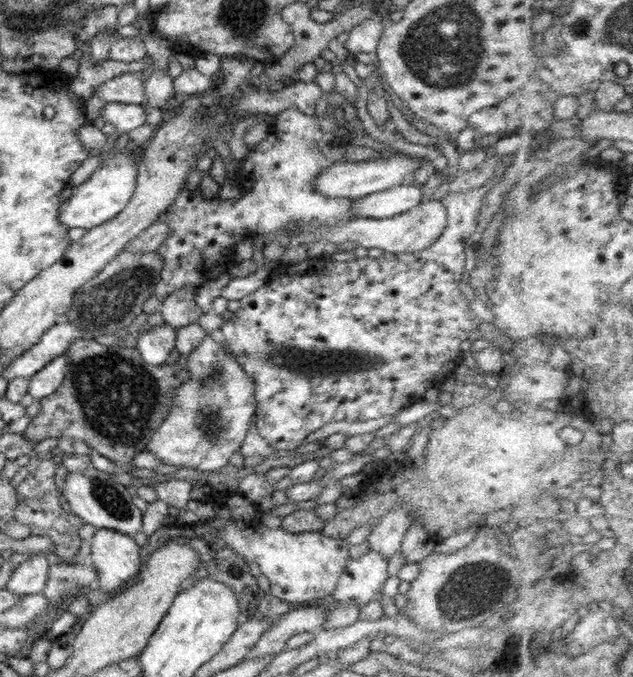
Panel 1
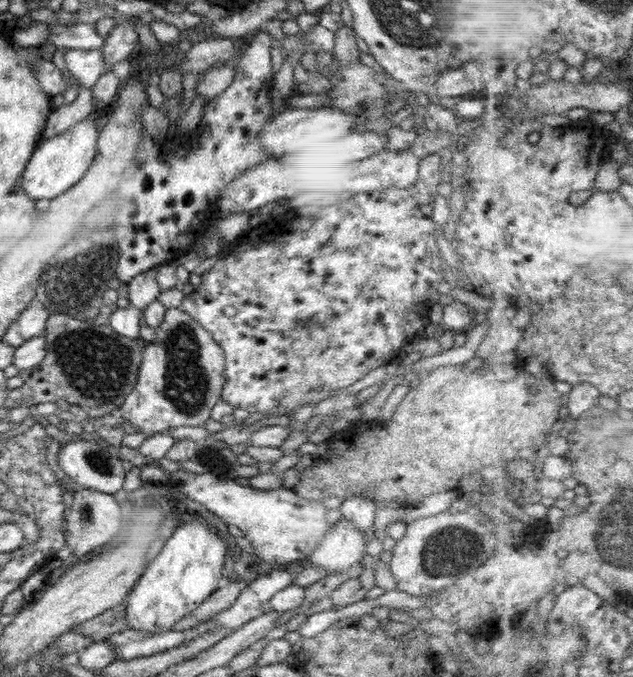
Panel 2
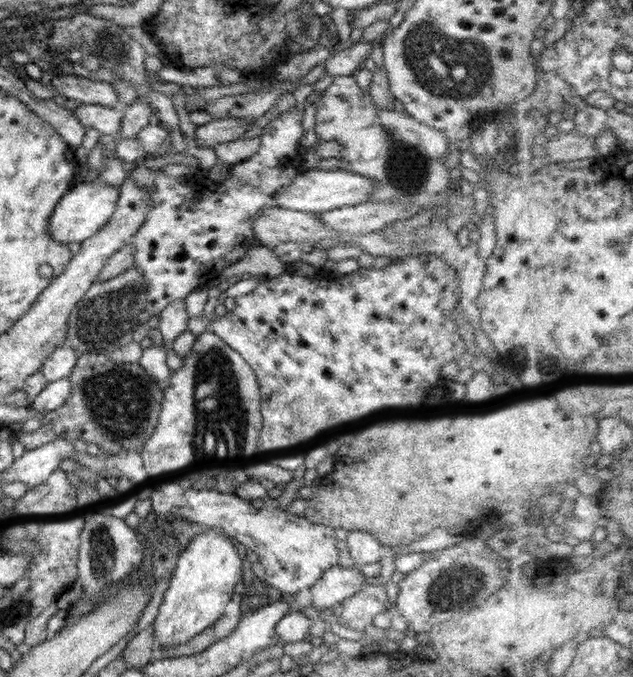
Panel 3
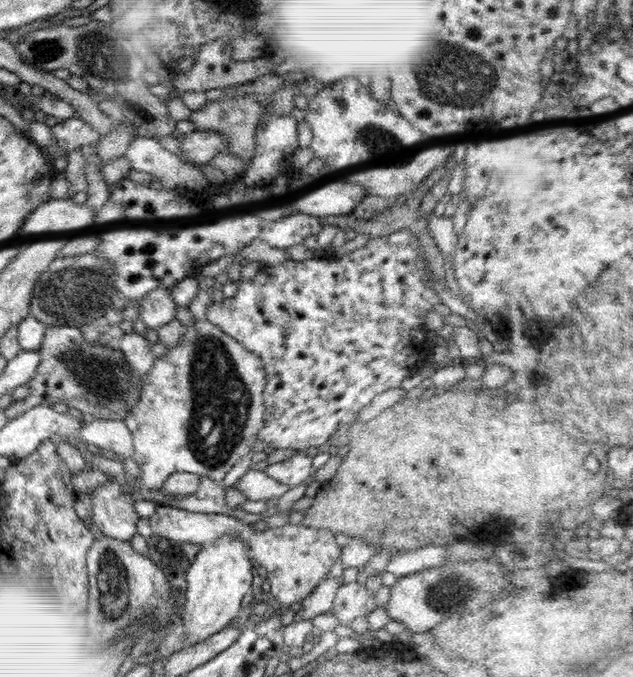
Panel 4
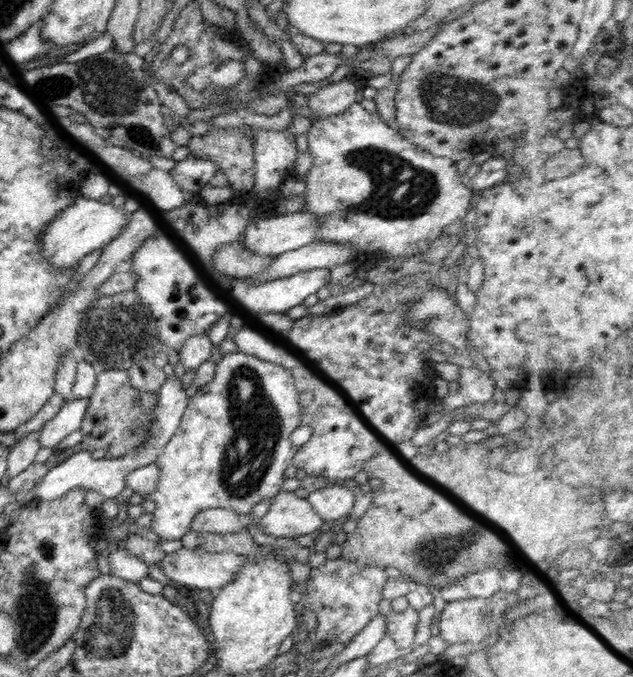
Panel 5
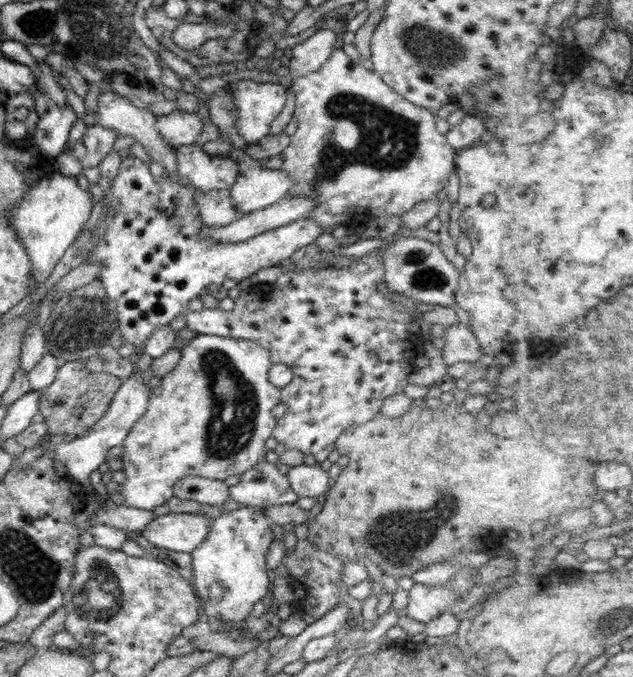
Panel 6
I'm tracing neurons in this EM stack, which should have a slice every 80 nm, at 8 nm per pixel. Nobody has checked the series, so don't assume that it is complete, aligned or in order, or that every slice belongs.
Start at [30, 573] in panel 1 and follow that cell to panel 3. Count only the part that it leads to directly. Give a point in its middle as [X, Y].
[5, 569]

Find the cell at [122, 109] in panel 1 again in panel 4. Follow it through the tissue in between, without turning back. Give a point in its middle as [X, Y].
[69, 134]

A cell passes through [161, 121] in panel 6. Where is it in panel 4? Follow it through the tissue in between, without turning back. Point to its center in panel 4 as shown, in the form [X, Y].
[198, 147]

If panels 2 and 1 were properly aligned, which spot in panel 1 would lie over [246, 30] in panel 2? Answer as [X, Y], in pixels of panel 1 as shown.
[277, 81]

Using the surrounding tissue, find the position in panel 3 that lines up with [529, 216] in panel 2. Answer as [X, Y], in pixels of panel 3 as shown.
[565, 267]

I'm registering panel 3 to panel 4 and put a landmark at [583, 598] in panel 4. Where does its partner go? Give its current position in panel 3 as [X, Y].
[560, 585]

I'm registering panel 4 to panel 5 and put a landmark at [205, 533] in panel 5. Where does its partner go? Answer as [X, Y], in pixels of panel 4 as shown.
[179, 493]

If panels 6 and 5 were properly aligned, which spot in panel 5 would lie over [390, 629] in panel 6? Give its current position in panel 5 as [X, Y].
[423, 648]

